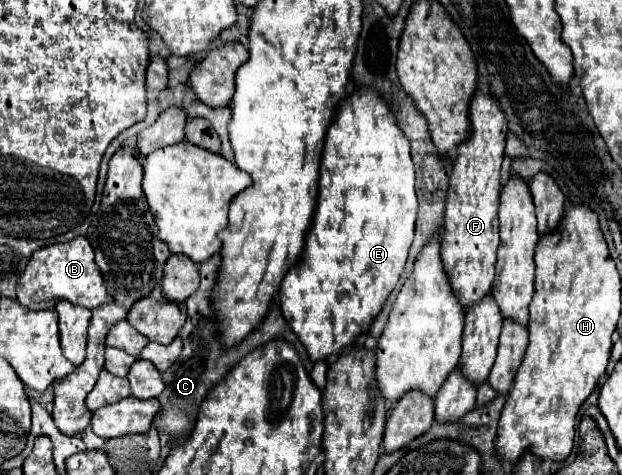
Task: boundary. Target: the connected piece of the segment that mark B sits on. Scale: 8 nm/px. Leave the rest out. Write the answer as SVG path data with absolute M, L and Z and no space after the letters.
M77 236L65 244L51 244L33 252L17 284L17 300L29 310L39 310L39 306L45 308L45 304L49 304L51 300L53 306L61 300L69 300L71 304L93 310L101 304L107 304L111 296L105 290L103 276L95 264L95 256L89 240L85 236Z

